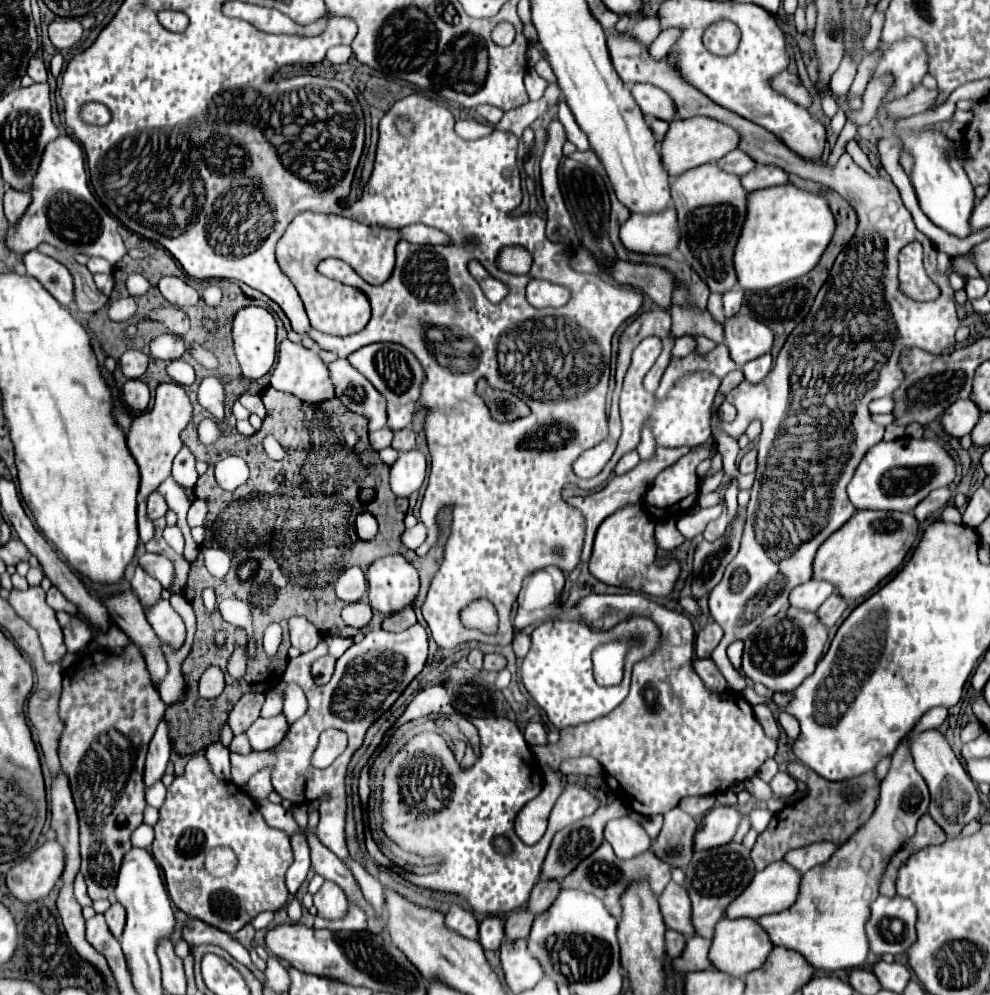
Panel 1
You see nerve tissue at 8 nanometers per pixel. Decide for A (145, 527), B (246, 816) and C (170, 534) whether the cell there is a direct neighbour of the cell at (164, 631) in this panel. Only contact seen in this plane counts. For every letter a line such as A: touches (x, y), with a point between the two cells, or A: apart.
A: apart
B: apart
C: apart

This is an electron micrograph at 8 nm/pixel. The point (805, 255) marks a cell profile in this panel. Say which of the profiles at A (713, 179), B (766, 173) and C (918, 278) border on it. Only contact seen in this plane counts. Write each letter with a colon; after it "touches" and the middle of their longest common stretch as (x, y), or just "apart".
A: touches (738, 240)
B: touches (769, 186)
C: apart

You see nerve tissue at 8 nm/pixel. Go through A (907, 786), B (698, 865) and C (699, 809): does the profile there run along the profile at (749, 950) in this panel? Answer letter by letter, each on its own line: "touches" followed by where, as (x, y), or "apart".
A: touches (766, 931)
B: touches (715, 927)
C: apart

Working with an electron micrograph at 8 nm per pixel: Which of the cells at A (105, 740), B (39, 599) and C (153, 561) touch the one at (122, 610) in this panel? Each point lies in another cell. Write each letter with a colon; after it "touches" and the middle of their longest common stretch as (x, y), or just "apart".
A: touches (145, 662)
B: apart
C: apart

